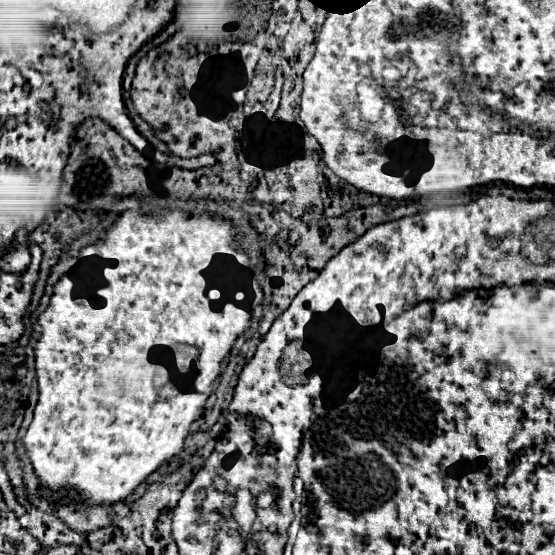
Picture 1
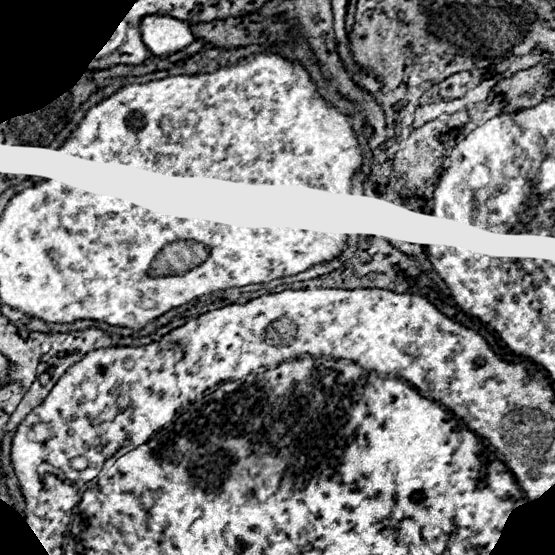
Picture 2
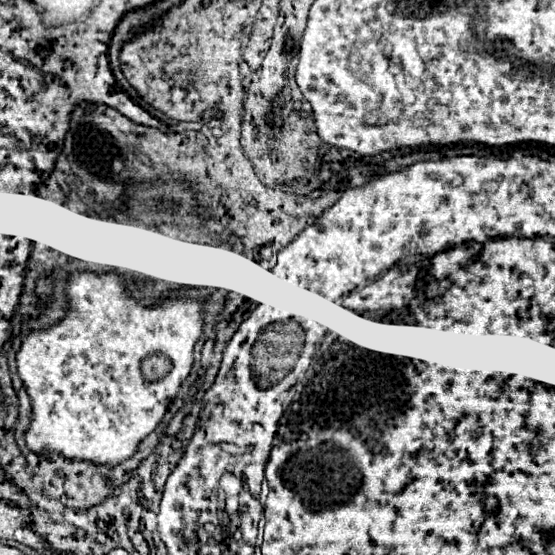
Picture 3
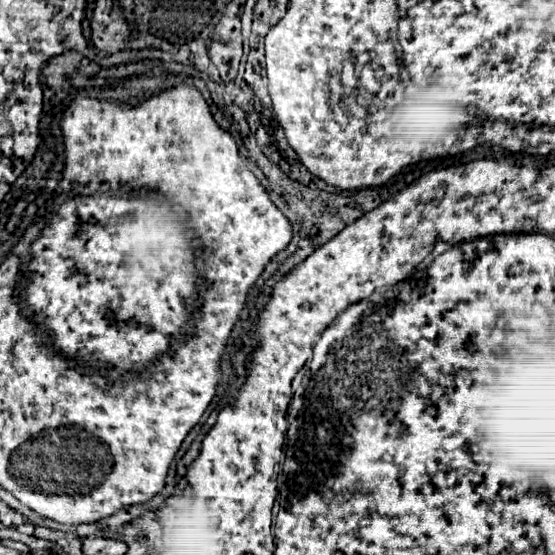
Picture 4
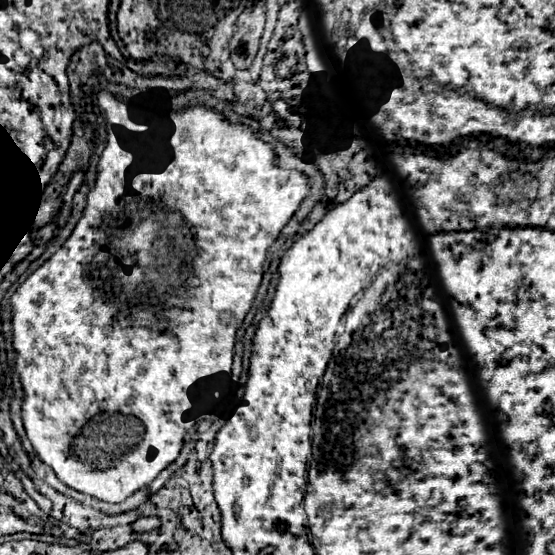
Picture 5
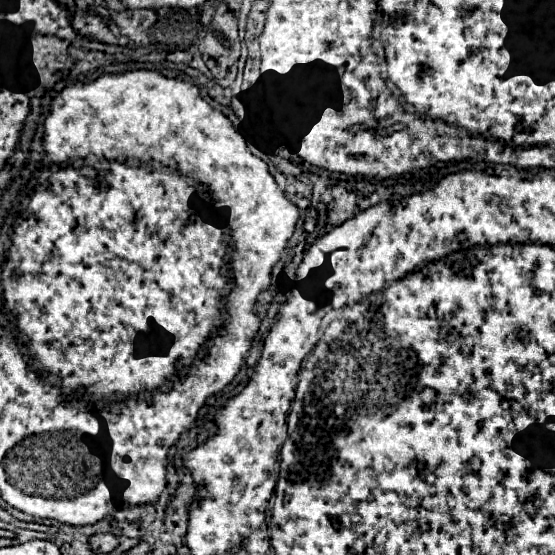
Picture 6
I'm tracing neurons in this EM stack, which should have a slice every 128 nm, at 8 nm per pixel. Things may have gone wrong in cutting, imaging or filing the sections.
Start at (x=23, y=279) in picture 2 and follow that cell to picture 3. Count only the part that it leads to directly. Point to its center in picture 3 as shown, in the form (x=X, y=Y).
(x=93, y=403)

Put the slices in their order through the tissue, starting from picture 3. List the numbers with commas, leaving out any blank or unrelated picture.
3, 1, 2, 5, 4, 6

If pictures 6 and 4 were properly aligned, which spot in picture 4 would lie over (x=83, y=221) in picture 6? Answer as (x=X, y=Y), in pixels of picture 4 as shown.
(x=86, y=224)

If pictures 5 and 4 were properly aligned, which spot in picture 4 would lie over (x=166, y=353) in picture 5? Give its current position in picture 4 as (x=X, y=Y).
(x=137, y=376)

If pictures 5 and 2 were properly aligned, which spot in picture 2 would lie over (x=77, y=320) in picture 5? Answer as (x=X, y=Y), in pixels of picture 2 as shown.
(x=121, y=145)

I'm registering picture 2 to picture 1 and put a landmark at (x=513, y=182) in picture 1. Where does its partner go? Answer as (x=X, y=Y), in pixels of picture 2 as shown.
(x=547, y=377)

